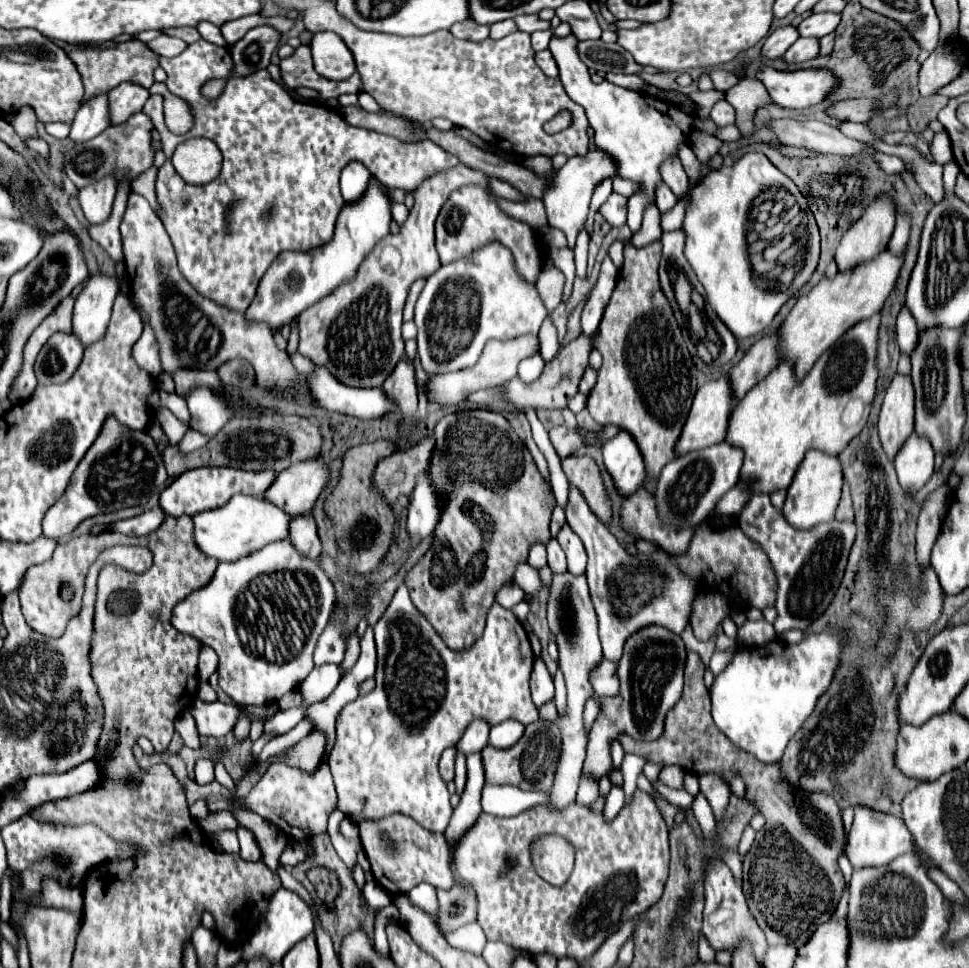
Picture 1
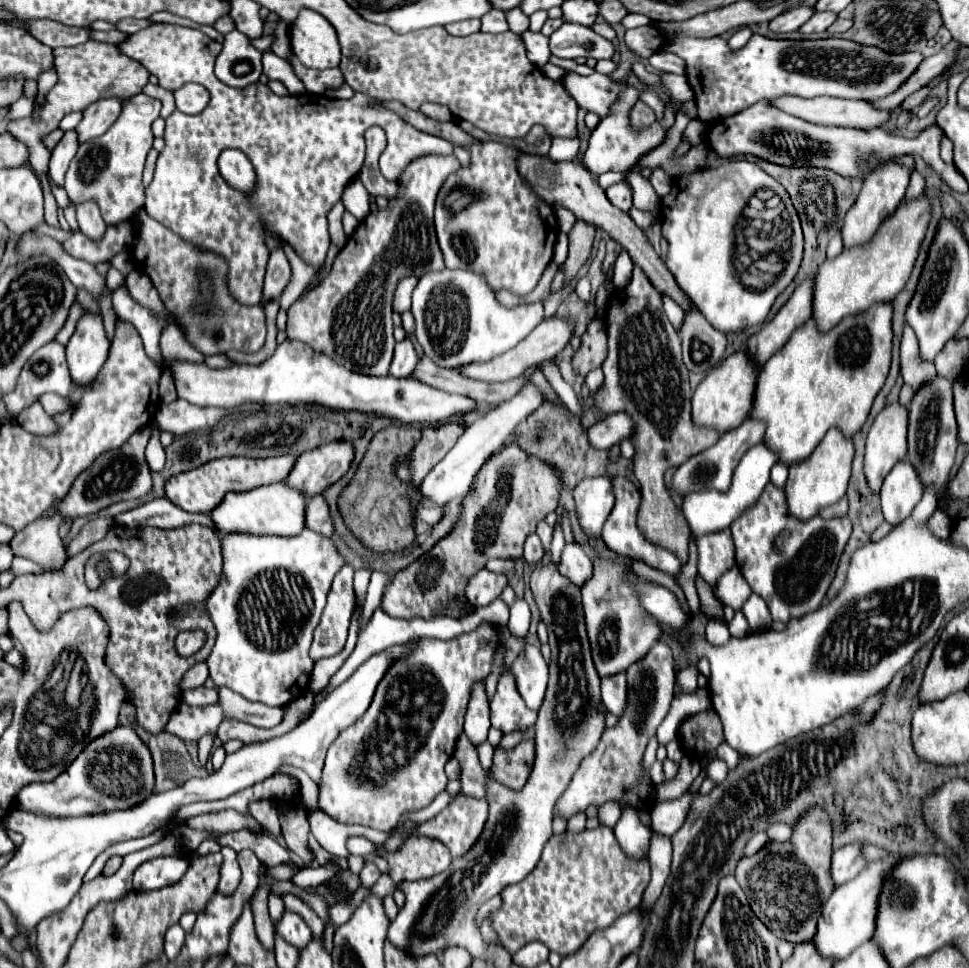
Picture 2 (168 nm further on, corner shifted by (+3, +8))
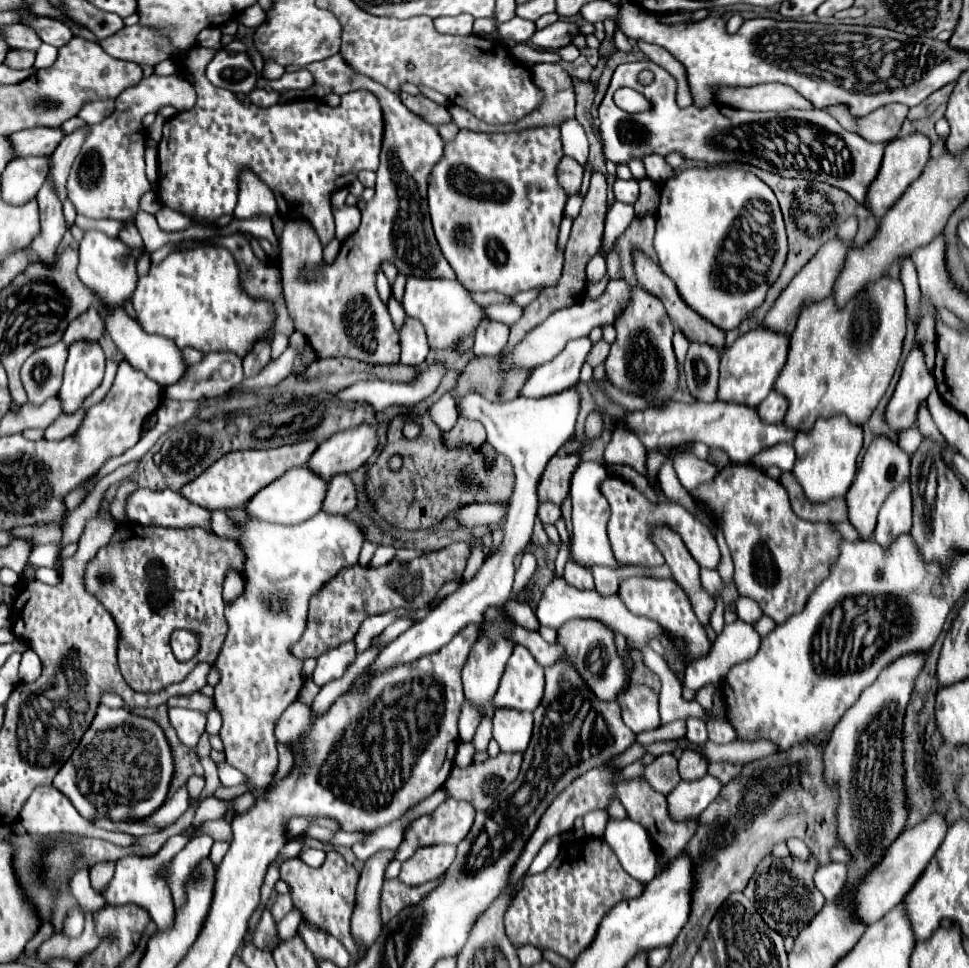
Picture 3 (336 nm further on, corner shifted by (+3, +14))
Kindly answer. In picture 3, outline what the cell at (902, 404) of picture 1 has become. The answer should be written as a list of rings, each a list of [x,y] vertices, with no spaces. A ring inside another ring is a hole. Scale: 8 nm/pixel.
[[[878,434],[870,446],[866,448],[866,454],[862,458],[862,464],[856,472],[856,480],[852,482],[848,494],[846,494],[846,502],[848,502],[848,518],[850,522],[856,526],[856,530],[860,532],[862,540],[868,540],[870,534],[874,532],[876,526],[876,518],[878,518],[878,510],[882,506],[882,502],[886,500],[886,496],[910,474],[910,456],[898,446],[898,442],[894,442],[890,436],[886,434]]]

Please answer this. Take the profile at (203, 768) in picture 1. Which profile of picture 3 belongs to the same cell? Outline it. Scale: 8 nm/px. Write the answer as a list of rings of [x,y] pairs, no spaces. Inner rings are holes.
[[[208,712],[208,718],[206,723],[205,731],[214,736],[219,734],[222,726],[222,718],[219,712]]]

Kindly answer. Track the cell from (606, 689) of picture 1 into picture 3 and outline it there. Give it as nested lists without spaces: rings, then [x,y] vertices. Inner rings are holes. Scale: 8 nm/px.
[[[628,684],[618,696],[616,696],[624,724],[632,732],[642,732],[642,730],[652,730],[660,726],[660,716],[658,716],[658,694],[644,684]]]

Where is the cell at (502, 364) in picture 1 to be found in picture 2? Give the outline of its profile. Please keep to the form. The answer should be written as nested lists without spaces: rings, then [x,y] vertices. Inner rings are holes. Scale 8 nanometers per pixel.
[[[552,316],[548,318],[546,322],[542,320],[520,344],[516,344],[512,350],[488,360],[488,362],[480,362],[480,364],[468,364],[464,366],[460,372],[466,374],[468,378],[474,378],[474,380],[480,380],[480,382],[506,382],[506,380],[512,380],[512,378],[518,378],[522,376],[522,372],[534,364],[542,364],[544,360],[554,360],[556,354],[560,354],[570,338],[574,334],[574,320],[572,318],[558,318],[558,316]]]

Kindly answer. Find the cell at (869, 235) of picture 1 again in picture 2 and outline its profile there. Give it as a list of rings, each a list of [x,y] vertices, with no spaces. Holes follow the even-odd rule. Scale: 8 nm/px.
[[[886,162],[882,166],[878,166],[876,170],[872,170],[864,184],[862,190],[854,202],[854,206],[848,210],[844,226],[842,226],[842,236],[844,236],[844,246],[858,246],[858,244],[866,244],[874,232],[880,228],[882,220],[886,220],[888,216],[894,214],[894,208],[898,208],[898,204],[902,202],[908,182],[910,182],[910,174],[912,168],[904,166],[904,164],[896,164],[896,162]]]

